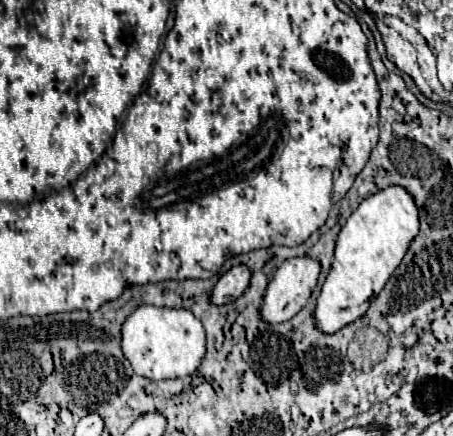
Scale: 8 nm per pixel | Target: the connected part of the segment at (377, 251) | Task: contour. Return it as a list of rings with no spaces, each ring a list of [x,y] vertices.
[[[387,187],[363,199],[339,231],[333,265],[317,297],[313,313],[317,329],[323,333],[337,333],[341,327],[363,317],[371,299],[381,293],[417,233],[417,207],[413,197],[403,187]]]

